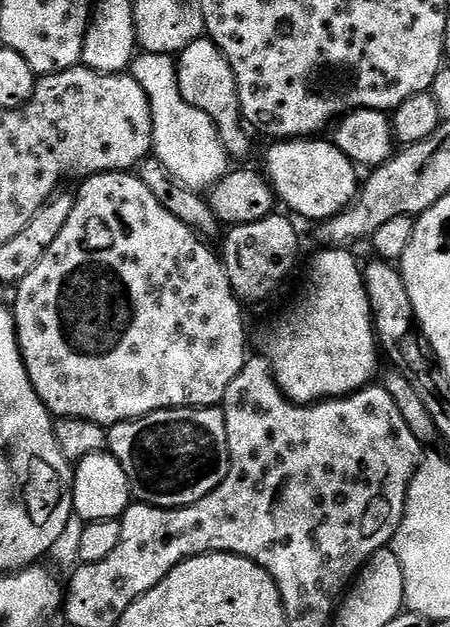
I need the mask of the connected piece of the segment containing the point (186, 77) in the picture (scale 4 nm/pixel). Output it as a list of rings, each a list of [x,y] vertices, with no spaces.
[[[188,48],[178,55],[177,67],[180,94],[193,108],[199,109],[214,120],[219,127],[219,139],[232,159],[243,158],[251,150],[251,142],[247,139],[248,131],[241,121],[239,97],[235,91],[235,77],[229,68],[227,59],[218,50],[195,50]]]

